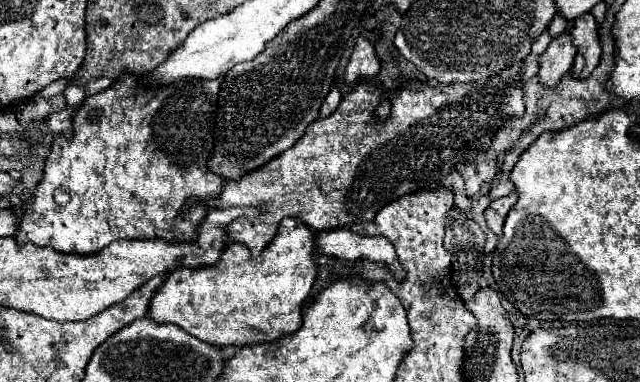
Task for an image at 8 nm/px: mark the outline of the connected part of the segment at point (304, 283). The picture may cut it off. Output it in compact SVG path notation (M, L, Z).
M283 219L275 237L259 257L251 257L251 251L243 243L229 243L219 263L213 267L173 269L151 299L149 319L155 323L173 323L185 329L189 335L219 347L271 343L281 339L301 327L301 309L317 277L317 263L313 261L313 253L315 233L301 219Z

